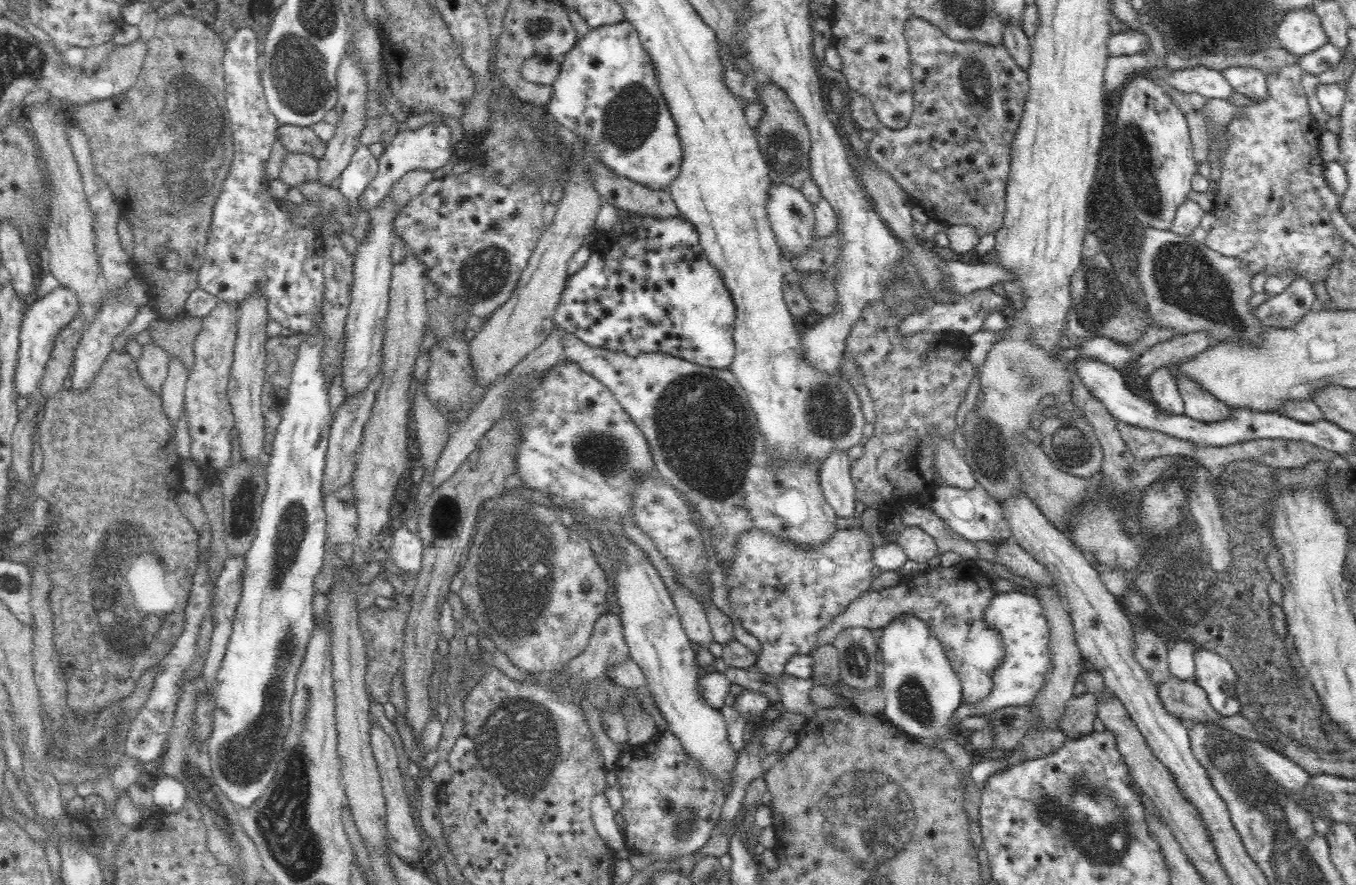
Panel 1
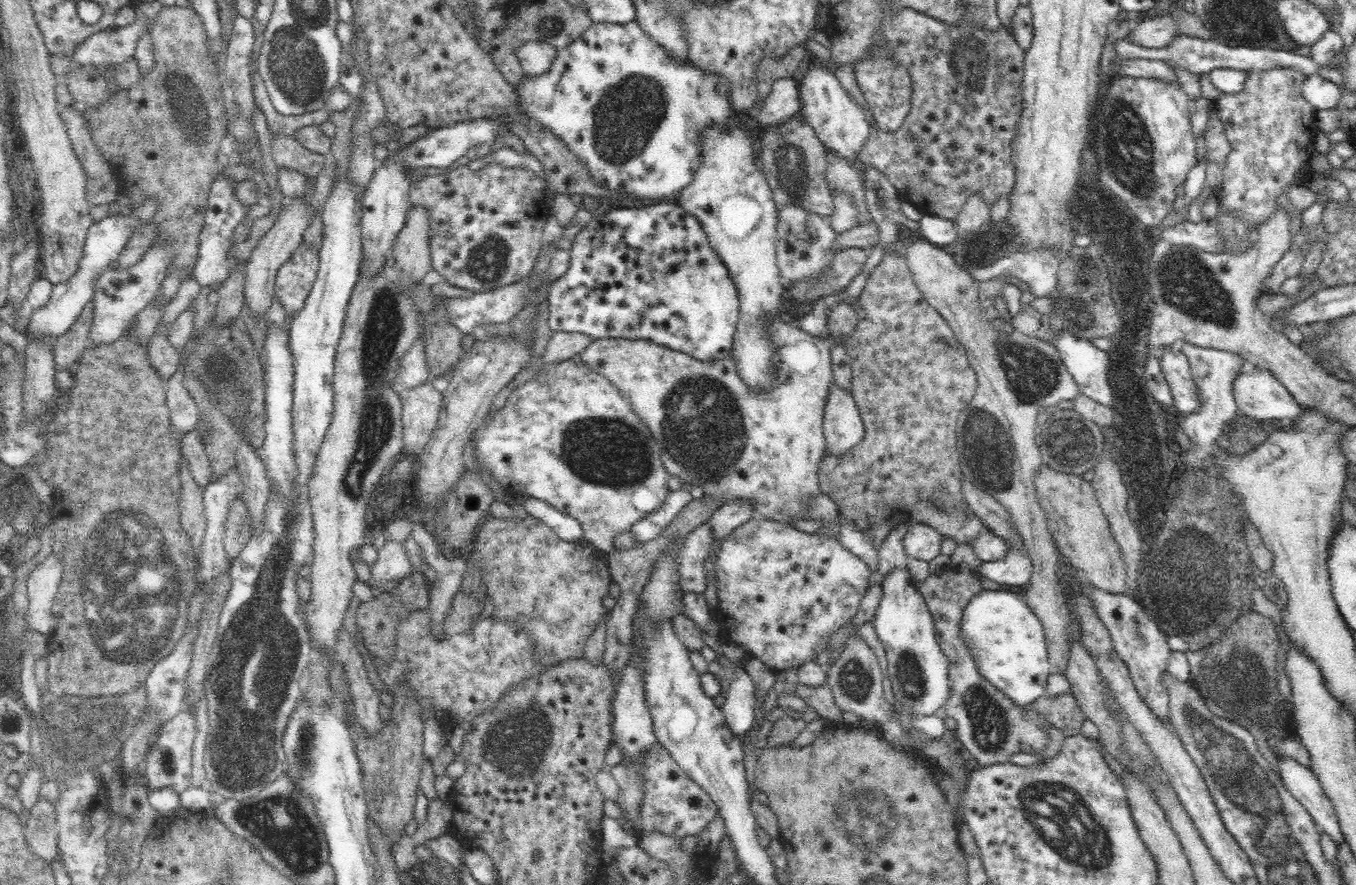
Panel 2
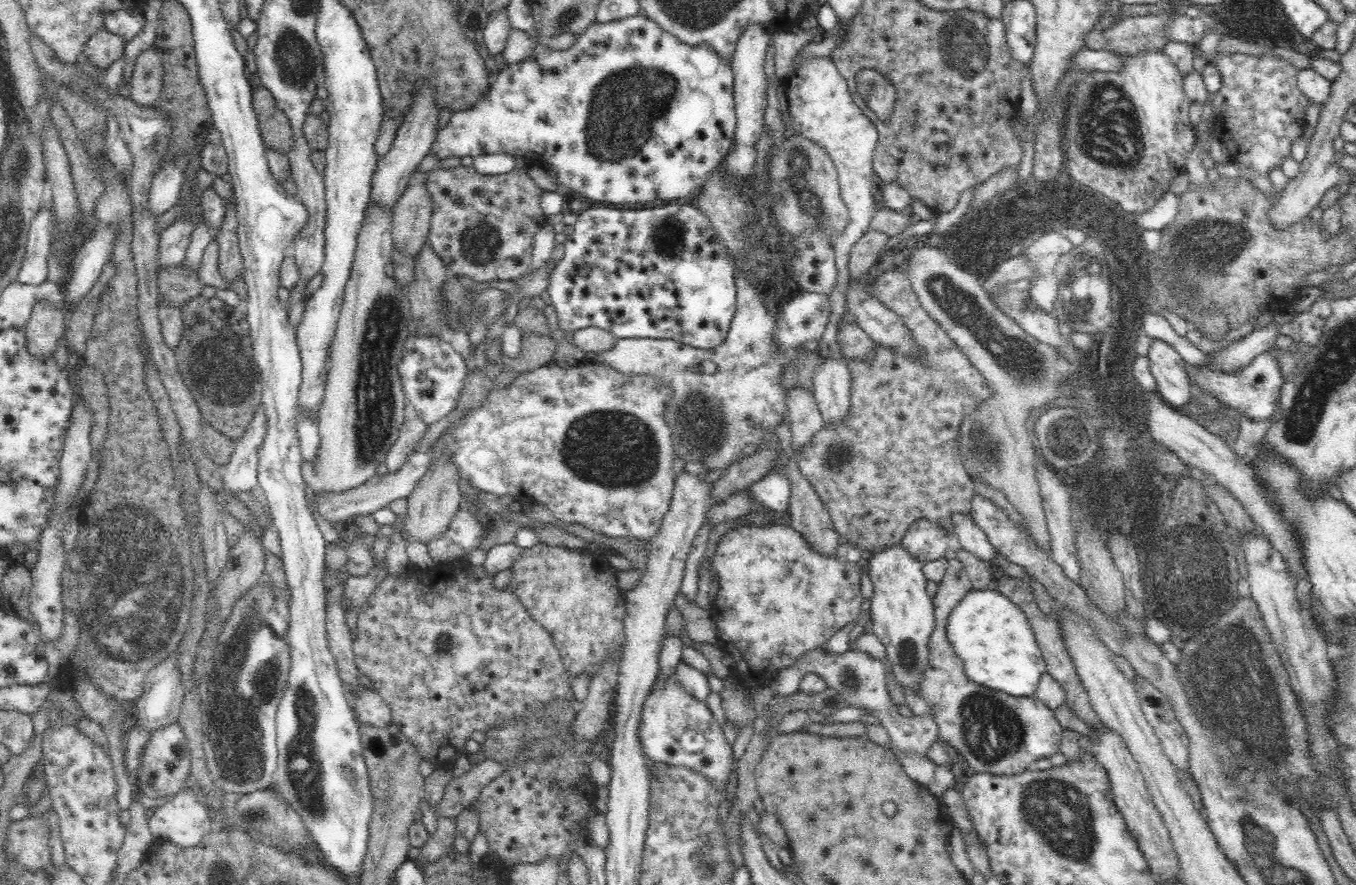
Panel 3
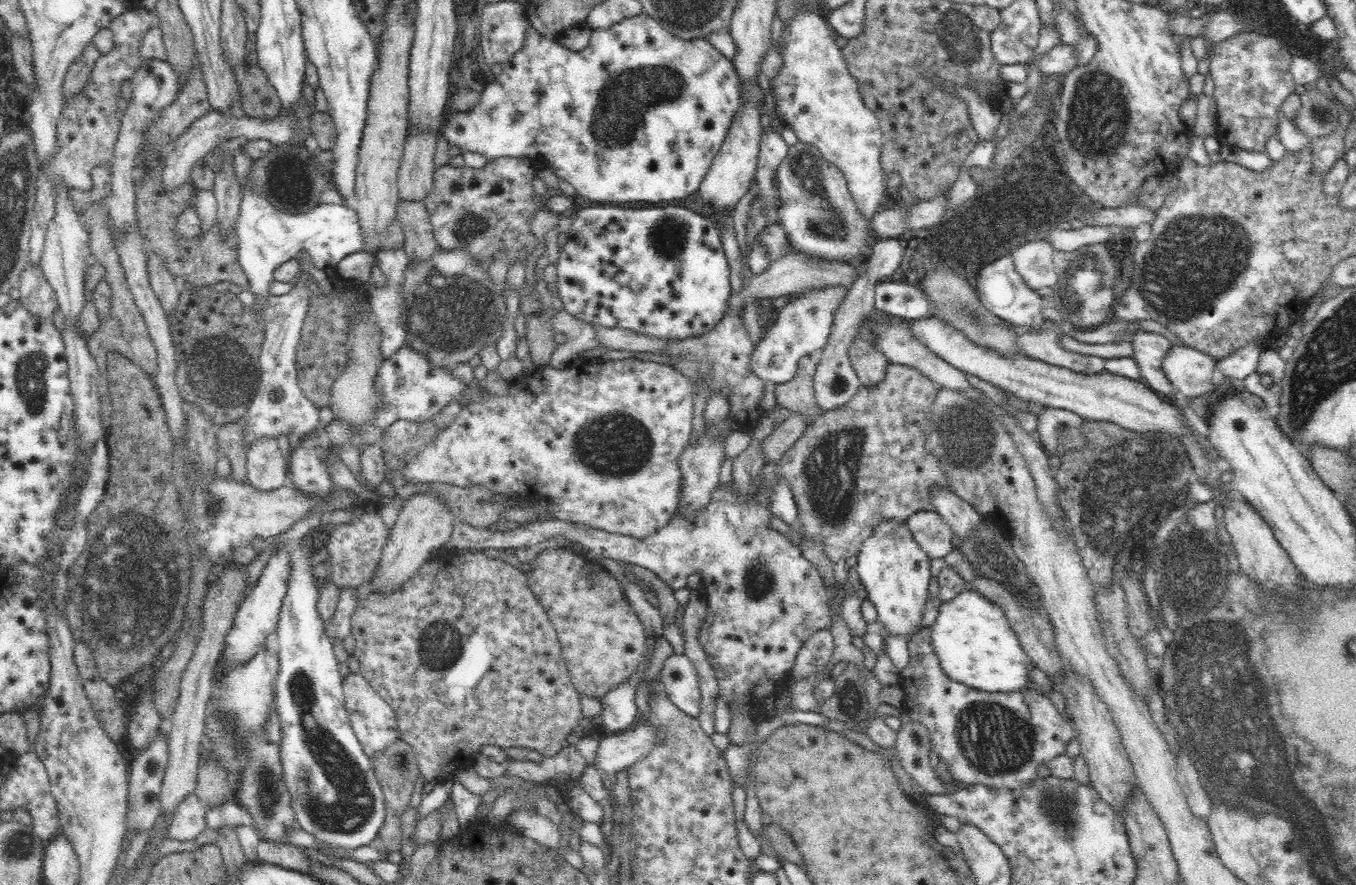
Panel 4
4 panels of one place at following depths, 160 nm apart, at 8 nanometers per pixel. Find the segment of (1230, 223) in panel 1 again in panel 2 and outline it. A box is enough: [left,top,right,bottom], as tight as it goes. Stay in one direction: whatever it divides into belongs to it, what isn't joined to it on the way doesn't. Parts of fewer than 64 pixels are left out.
[1161,67,1317,253]

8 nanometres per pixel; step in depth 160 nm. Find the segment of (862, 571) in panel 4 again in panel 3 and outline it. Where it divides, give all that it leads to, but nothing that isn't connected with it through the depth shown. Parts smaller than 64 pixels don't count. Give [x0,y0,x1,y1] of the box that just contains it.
[869,544,935,696]

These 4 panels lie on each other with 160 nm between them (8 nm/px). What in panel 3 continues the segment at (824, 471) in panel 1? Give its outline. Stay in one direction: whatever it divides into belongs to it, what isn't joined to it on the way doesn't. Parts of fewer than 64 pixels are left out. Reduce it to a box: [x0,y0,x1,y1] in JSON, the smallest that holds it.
[811,356,852,424]

